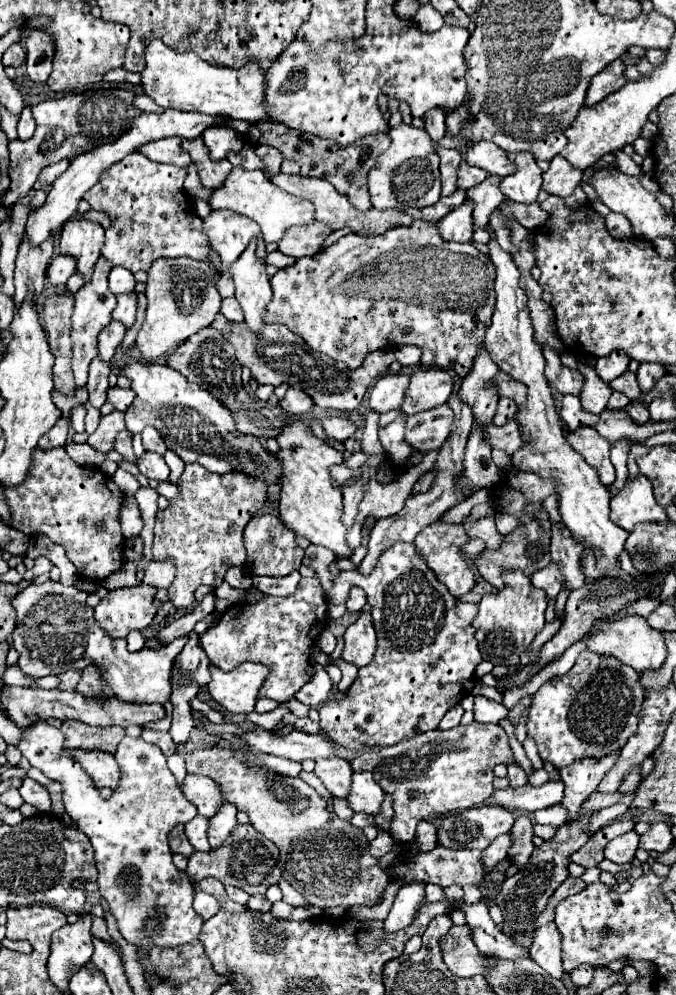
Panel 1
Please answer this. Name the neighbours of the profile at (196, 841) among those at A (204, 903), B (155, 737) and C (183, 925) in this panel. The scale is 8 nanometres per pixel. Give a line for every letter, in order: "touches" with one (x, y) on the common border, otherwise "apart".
A: apart
B: apart
C: touches (191, 819)

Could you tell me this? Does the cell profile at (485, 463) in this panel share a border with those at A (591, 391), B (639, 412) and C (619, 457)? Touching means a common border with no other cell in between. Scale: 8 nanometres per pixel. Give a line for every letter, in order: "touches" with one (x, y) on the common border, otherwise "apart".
A: apart
B: apart
C: apart

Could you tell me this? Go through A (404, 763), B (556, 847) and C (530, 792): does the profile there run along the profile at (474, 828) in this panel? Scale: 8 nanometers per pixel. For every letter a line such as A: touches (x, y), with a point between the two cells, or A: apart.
A: touches (464, 808)
B: apart
C: touches (500, 805)

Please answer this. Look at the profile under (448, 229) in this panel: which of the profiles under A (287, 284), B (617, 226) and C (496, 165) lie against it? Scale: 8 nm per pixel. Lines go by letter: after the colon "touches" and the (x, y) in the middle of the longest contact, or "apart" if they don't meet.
A: touches (448, 240)
B: apart
C: apart

